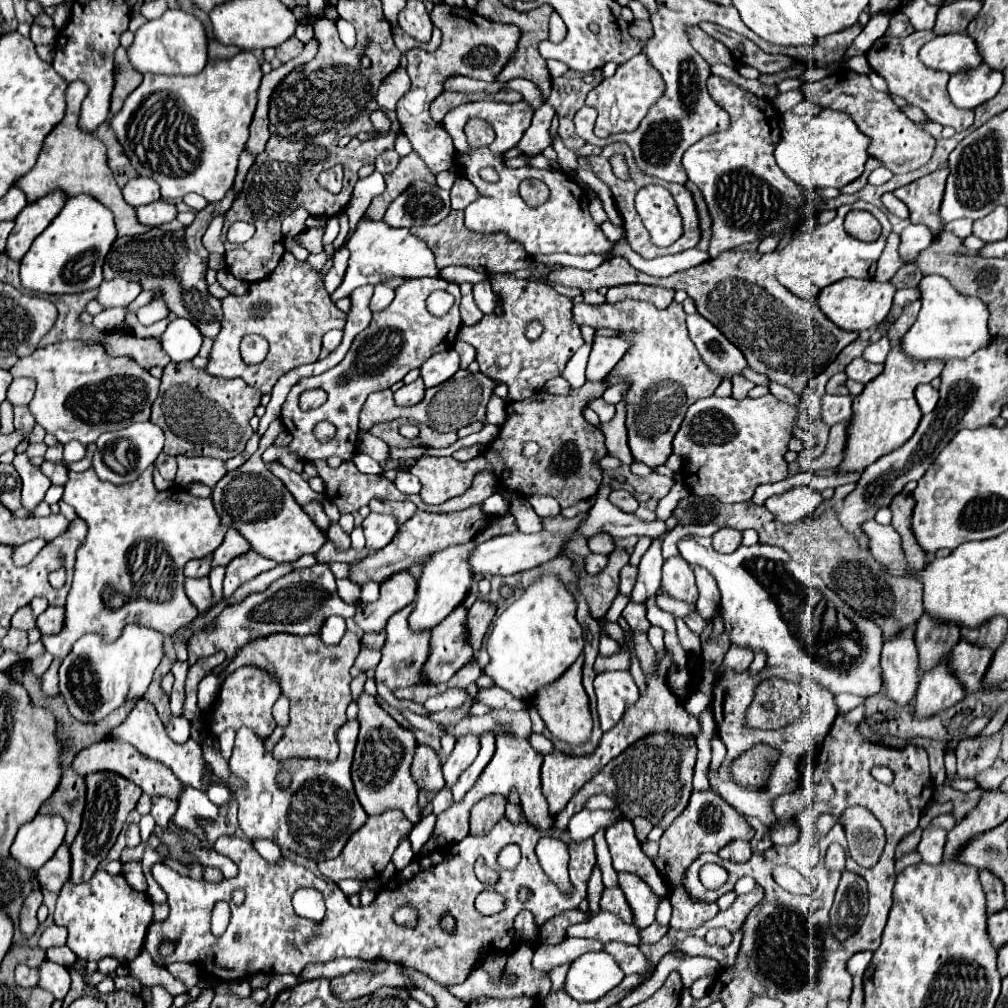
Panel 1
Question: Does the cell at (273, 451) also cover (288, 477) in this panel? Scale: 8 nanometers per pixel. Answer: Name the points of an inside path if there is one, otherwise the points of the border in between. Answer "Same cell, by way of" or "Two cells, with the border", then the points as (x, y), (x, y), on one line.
Two cells, with the border (267, 463), (278, 461), (279, 463), (282, 463), (286, 468), (289, 468), (290, 470), (293, 470), (294, 472), (303, 475)

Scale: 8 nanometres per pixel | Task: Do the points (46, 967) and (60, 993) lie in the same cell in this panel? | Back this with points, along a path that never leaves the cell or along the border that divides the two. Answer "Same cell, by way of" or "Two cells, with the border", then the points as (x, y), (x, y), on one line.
Same cell, by way of (49, 981)

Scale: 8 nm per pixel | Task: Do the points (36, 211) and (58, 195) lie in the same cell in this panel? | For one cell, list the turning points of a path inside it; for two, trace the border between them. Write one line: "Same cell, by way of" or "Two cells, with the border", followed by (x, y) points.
Same cell, by way of (49, 209)

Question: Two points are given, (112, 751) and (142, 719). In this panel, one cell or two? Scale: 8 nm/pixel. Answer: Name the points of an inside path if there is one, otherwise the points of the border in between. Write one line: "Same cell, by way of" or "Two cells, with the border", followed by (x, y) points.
Two cells, with the border (110, 738), (127, 742), (144, 754), (144, 756), (151, 758), (153, 761), (161, 762), (161, 765), (167, 766), (183, 785)

